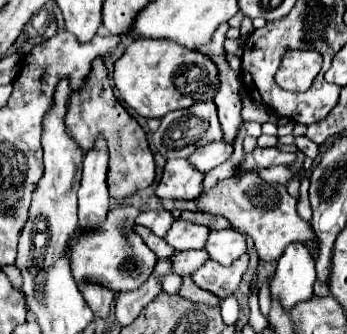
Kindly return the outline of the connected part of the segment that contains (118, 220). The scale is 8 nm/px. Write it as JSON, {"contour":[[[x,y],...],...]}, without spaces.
{"contour":[[[116,206],[108,212],[106,220],[96,230],[76,230],[68,242],[68,258],[74,280],[100,284],[116,294],[140,288],[154,270],[156,254],[146,246],[140,234],[134,232],[138,208]]]}

